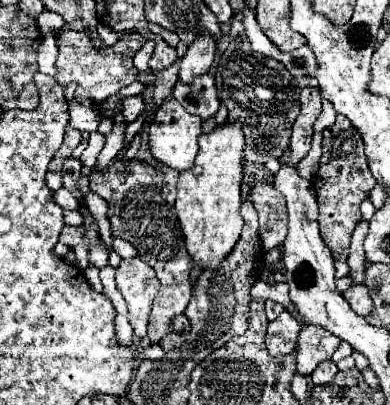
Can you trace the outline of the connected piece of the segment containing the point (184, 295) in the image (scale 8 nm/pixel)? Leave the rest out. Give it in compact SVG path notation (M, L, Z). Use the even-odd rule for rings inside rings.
M120 155L112 161L106 173L100 173L96 167L92 167L92 175L90 175L90 189L98 193L102 199L106 199L110 205L108 219L112 225L112 235L130 241L138 249L140 259L156 269L156 275L162 283L160 293L154 299L154 307L148 317L150 319L148 337L152 345L158 345L172 331L172 319L184 313L192 297L192 285L188 273L194 263L186 253L184 239L174 213L176 181L178 181L178 171L170 167L154 169L144 161L132 161L128 165Z

